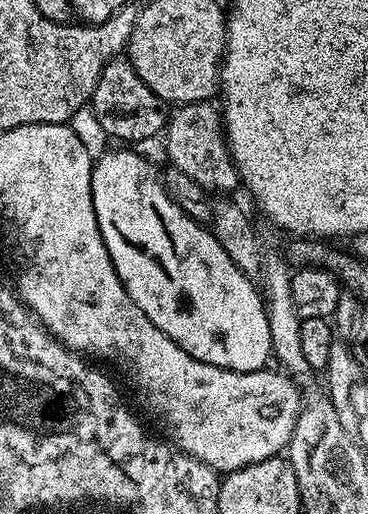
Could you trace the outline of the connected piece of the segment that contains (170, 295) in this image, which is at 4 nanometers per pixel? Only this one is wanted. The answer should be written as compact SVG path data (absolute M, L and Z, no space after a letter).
M121 149L125 151L106 150L100 159L96 160L93 165L93 180L91 181L91 189L93 190L93 204L95 205L95 217L99 221L99 229L103 241L107 245L107 253L109 260L113 262L113 268L121 282L124 283L127 293L133 298L133 303L139 305L139 309L143 309L143 313L148 319L157 326L160 331L167 337L171 337L171 341L178 343L192 359L203 361L207 365L215 365L222 367L228 371L259 371L266 366L265 363L271 359L273 355L273 346L271 345L271 329L269 328L269 314L265 311L265 300L262 292L255 288L254 280L247 278L237 267L235 261L231 261L231 257L223 249L223 245L219 245L219 241L213 236L212 230L208 226L195 222L165 190L165 184L153 172L153 167L141 155L136 155L136 150Z

